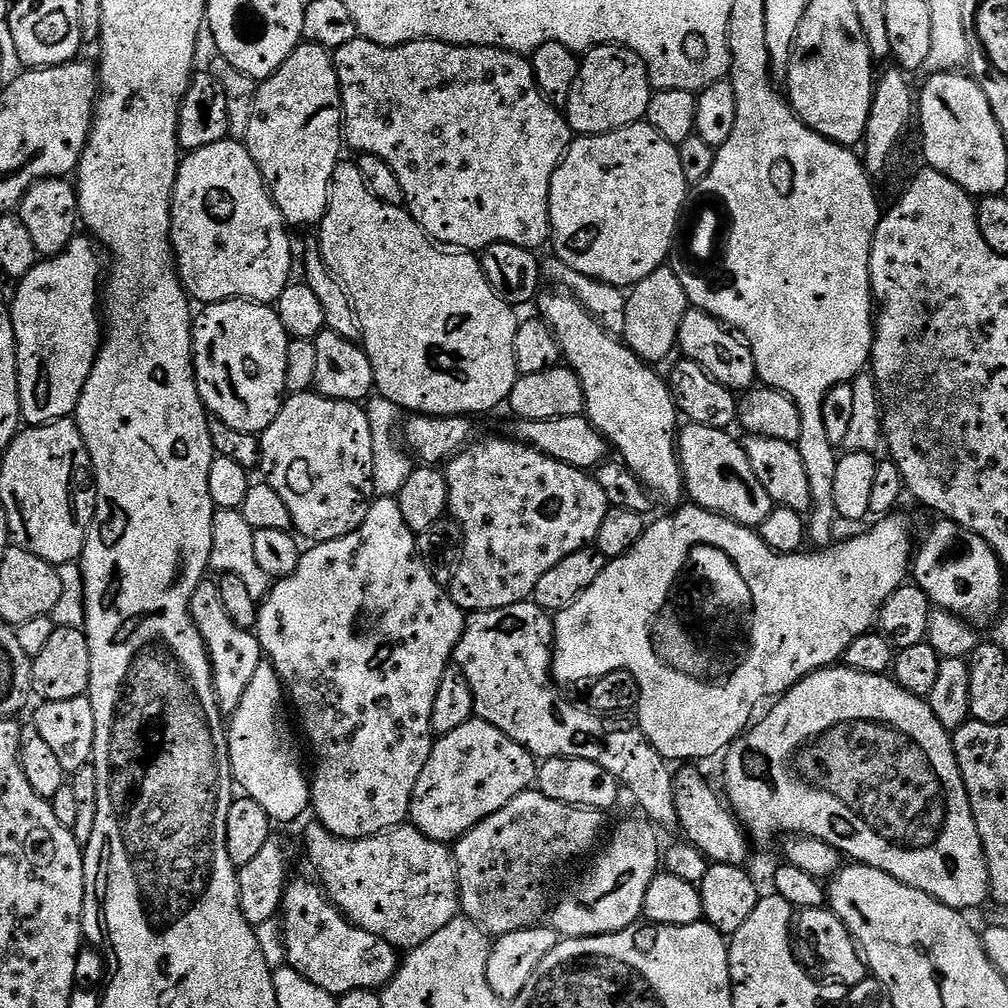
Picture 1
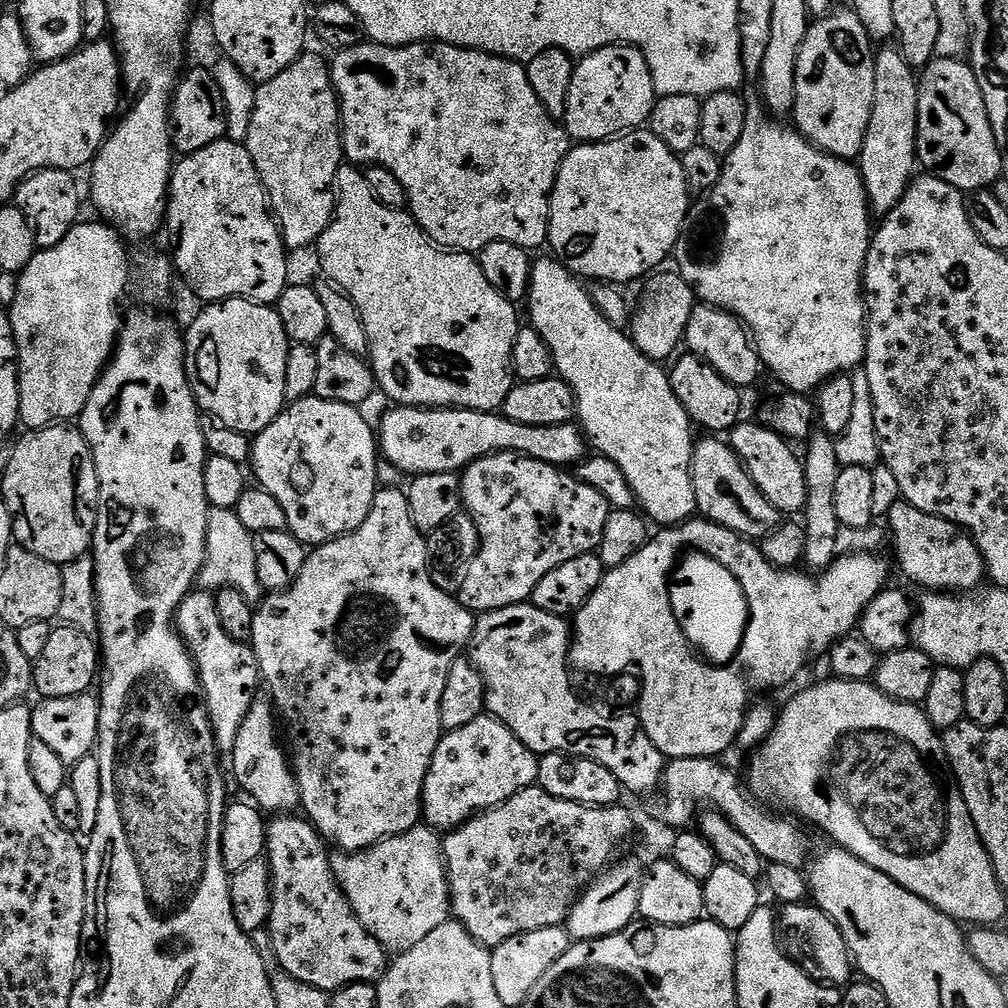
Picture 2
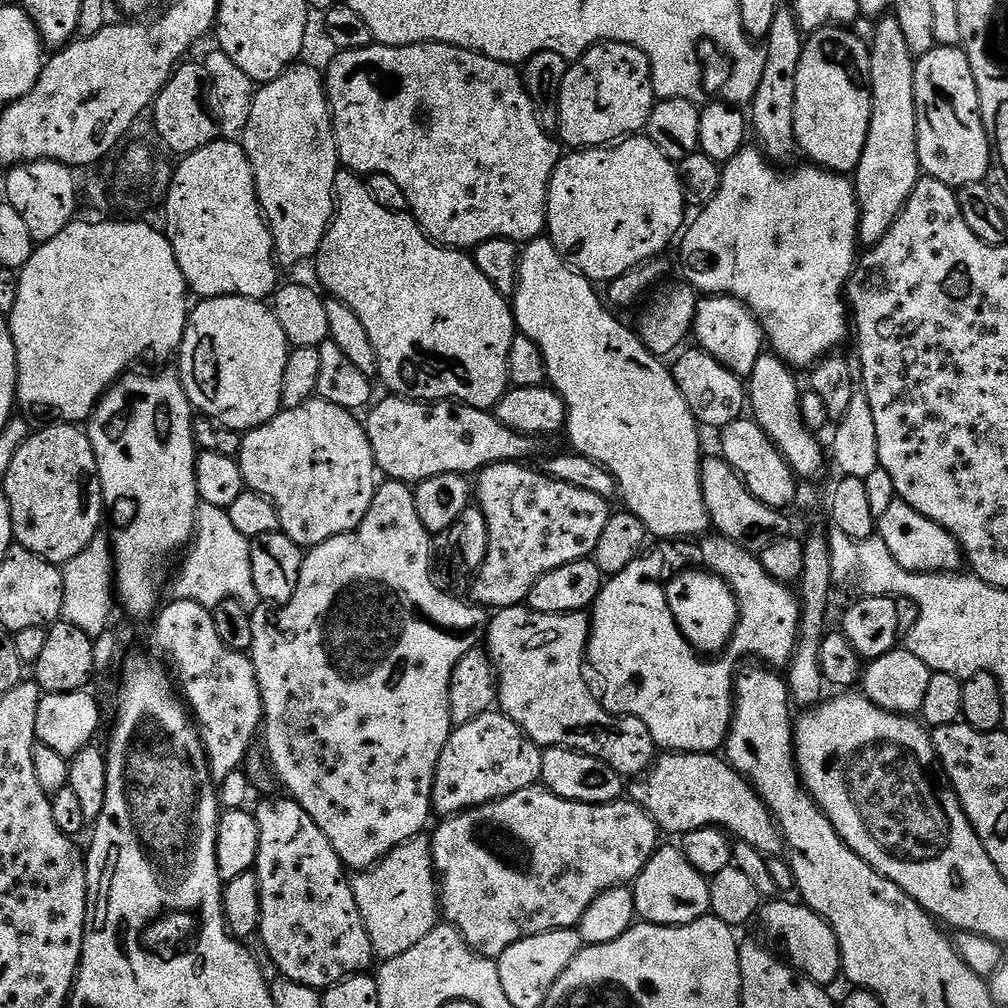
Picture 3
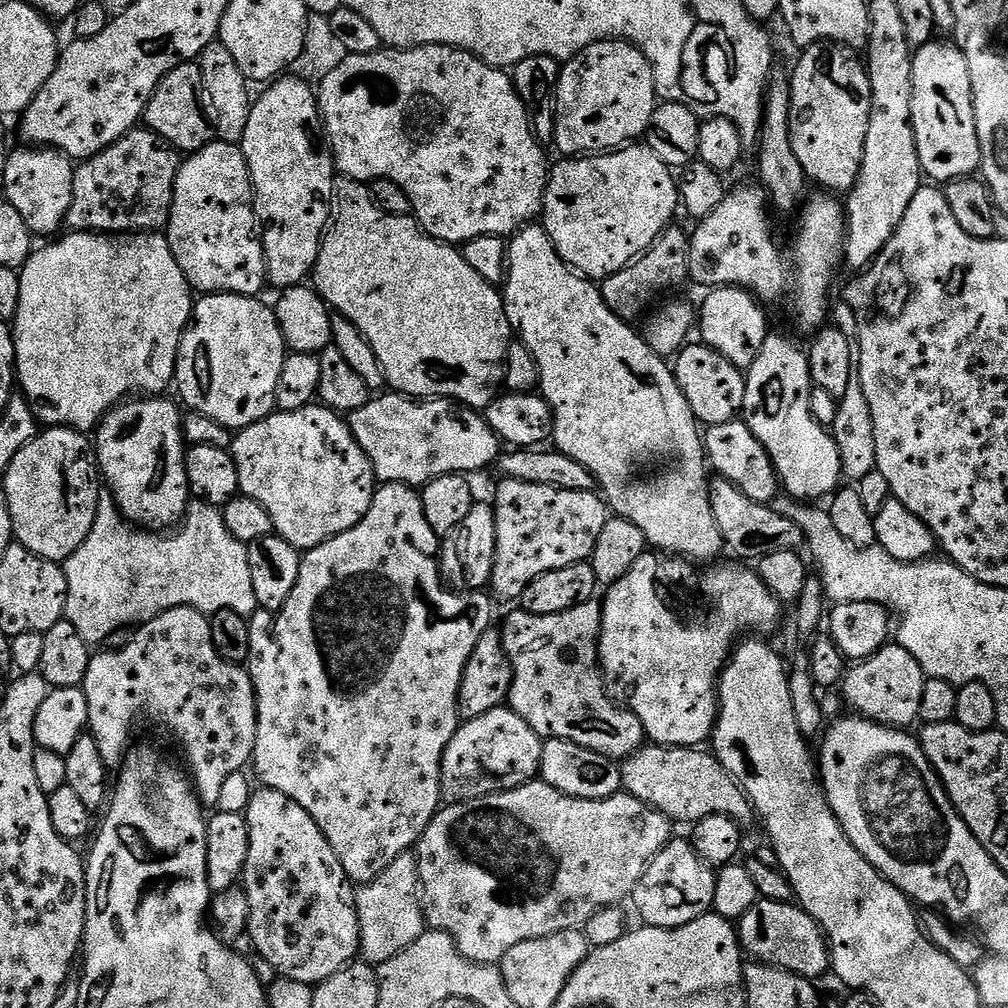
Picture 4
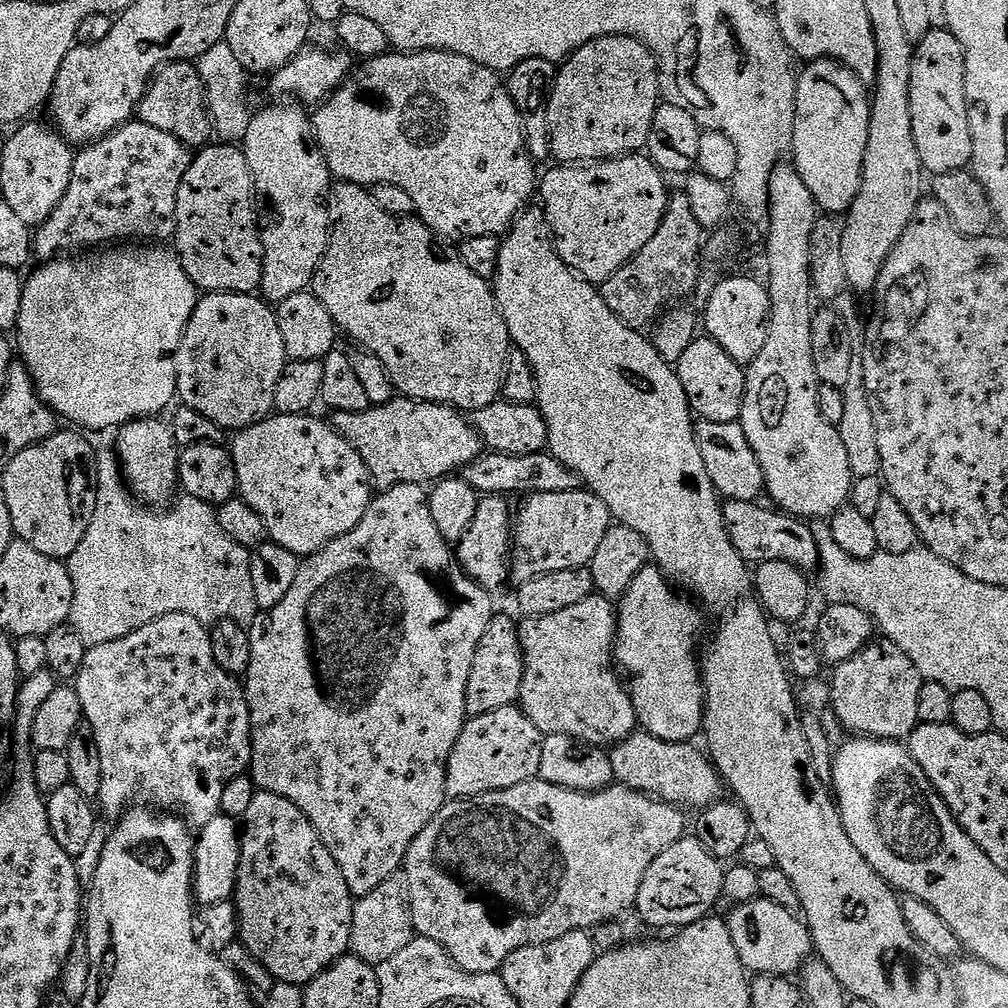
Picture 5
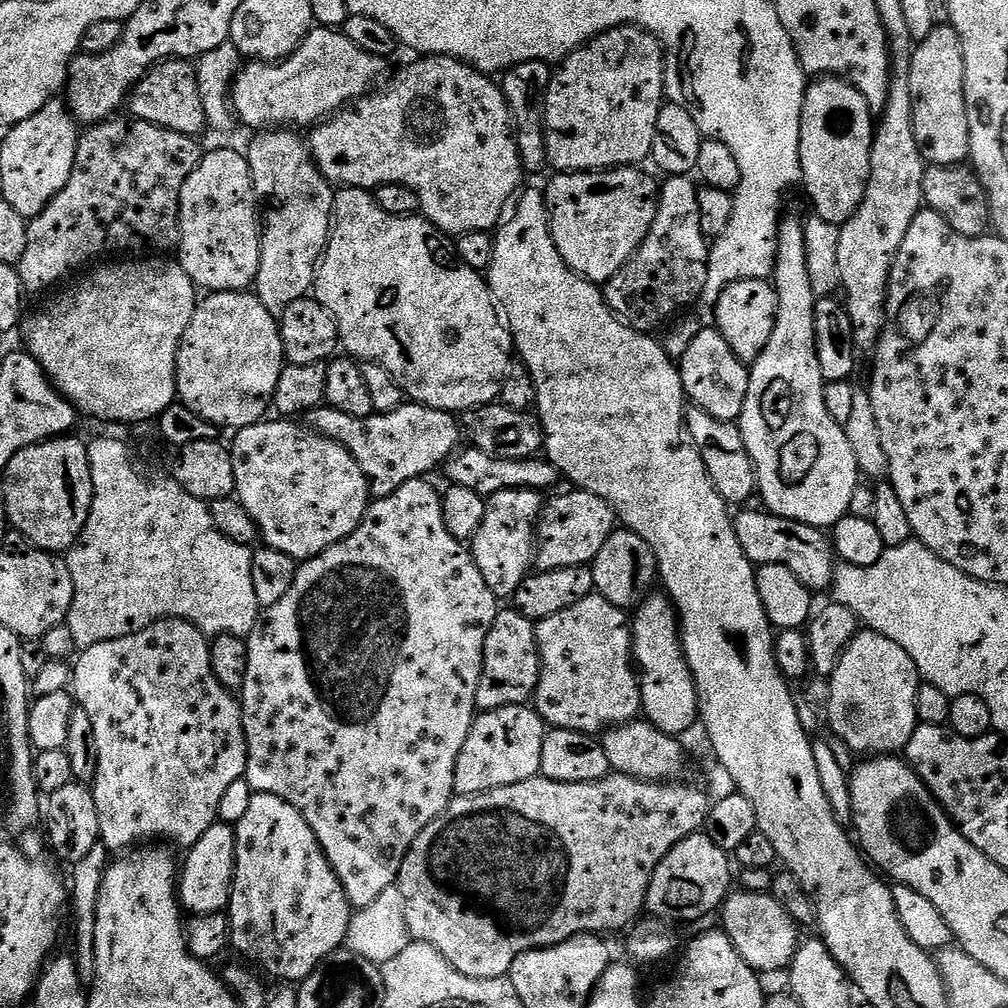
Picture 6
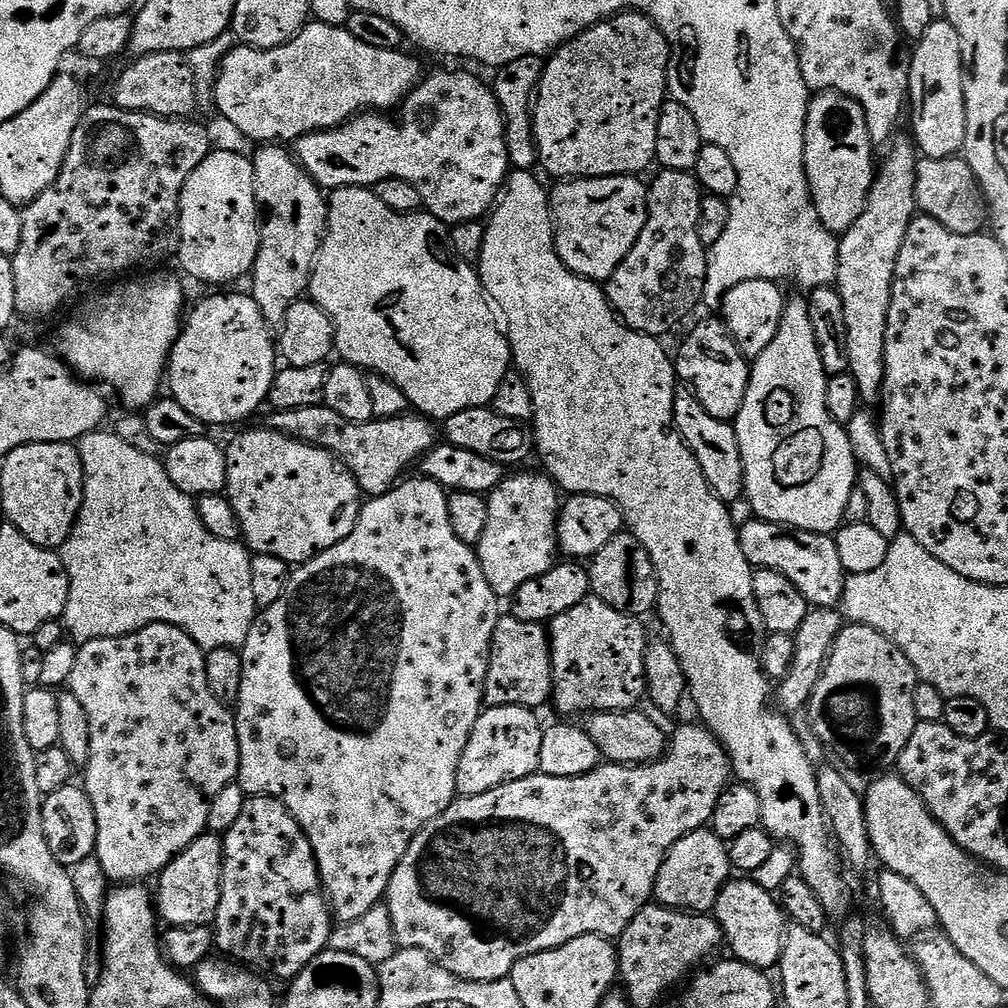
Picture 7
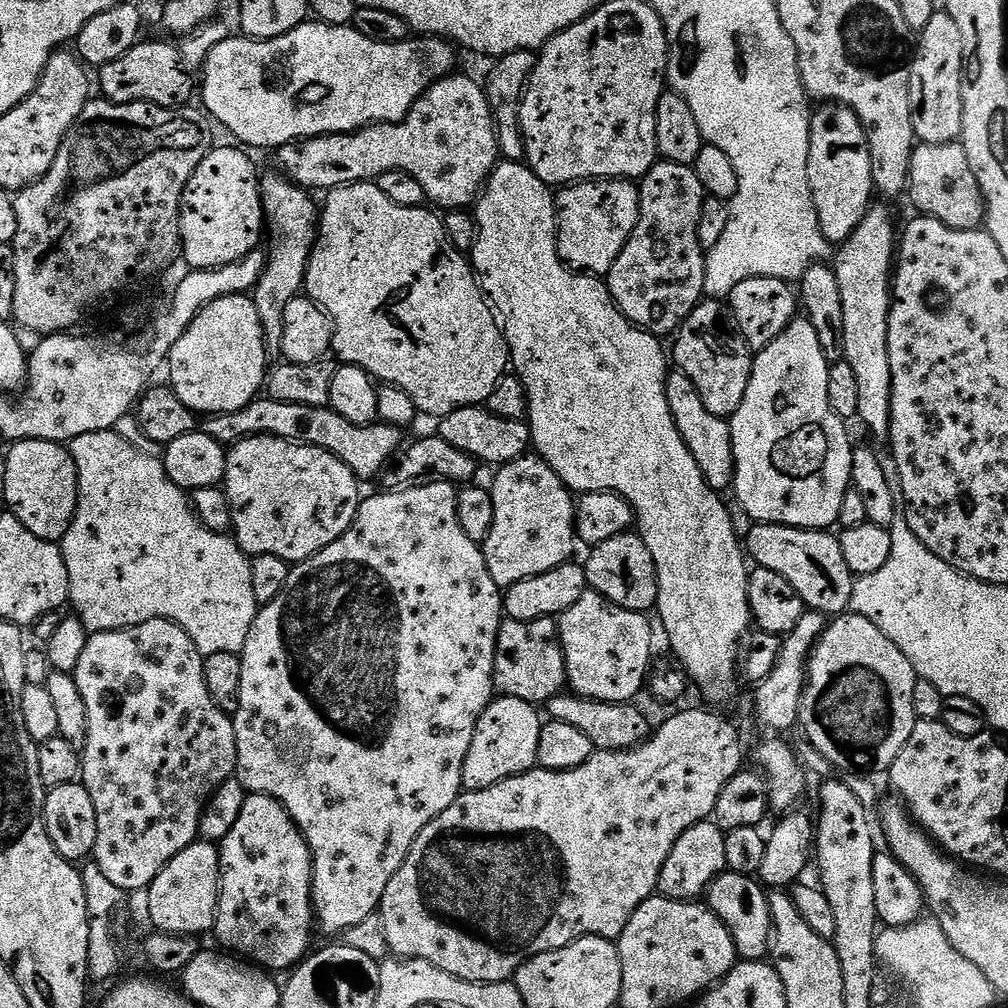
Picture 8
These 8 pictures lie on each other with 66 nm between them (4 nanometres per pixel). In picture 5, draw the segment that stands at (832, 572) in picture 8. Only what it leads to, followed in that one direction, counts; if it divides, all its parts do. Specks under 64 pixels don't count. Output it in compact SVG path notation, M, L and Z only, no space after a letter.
M737 500L727 501L723 505L726 530L730 534L730 542L734 542L734 550L738 550L741 558L752 566L777 560L790 562L805 570L815 569L820 563L816 532L808 529L809 525L803 519L760 506L756 502L743 504Z

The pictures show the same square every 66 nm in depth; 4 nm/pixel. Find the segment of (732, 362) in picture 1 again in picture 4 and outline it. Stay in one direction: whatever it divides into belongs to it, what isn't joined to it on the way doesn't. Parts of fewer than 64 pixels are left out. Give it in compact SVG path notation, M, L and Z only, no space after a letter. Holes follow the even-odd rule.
M716 286L701 304L698 304L698 336L708 348L718 350L726 362L734 362L741 370L747 370L758 358L762 342L770 334L765 305L744 288ZM764 307L764 308L763 308Z

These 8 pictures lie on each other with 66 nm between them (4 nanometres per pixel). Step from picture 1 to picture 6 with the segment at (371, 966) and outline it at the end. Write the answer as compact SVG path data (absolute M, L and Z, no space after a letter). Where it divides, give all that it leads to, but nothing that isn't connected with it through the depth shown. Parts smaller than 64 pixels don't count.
M269 792L255 793L246 814L234 827L234 882L226 909L231 947L236 947L237 954L245 956L249 965L257 964L252 966L261 973L269 972L284 980L280 982L302 982L313 970L344 948L346 930L354 910L324 851L318 846L318 838L314 838L314 832L310 826L306 826L306 818L302 818L302 814L290 802Z

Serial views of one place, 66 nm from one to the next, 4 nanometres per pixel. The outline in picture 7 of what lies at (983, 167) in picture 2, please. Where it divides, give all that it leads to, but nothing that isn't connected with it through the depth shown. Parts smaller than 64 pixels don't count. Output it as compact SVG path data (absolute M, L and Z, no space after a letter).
M946 18L933 19L930 30L915 41L908 69L908 98L912 133L919 155L924 158L950 158L966 142L966 102L964 101L964 44L958 30Z

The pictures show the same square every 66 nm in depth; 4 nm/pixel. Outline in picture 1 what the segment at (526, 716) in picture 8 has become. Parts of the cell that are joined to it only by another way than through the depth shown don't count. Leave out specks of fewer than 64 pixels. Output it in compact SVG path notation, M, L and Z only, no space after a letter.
M468 720L458 730L450 730L450 734L439 737L432 745L432 753L422 766L422 775L418 778L418 786L414 786L414 798L408 811L410 823L426 838L436 840L440 844L451 845L465 836L471 828L478 826L490 814L498 814L506 802L518 798L518 794L529 791L538 780L538 761L530 755L518 742L506 738L498 726L490 726L490 722Z

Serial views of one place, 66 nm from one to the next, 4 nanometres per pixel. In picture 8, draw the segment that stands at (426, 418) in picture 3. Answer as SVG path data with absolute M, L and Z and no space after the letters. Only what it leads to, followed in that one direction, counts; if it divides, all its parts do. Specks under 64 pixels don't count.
M257 398L238 412L231 412L226 416L208 416L205 421L205 424L204 421L202 424L202 431L225 446L231 446L255 436L273 436L291 444L326 450L334 454L334 458L350 466L350 470L361 482L372 480L375 476L377 479L402 448L401 429L389 424L377 422L366 426L354 426L346 422L342 414L338 414L327 406L323 408L298 406L271 398Z

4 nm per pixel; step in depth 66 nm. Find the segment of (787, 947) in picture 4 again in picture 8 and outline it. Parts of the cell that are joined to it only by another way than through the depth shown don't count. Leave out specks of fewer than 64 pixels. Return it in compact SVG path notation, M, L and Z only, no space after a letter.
M730 871L721 872L706 893L707 907L730 930L734 938L736 955L744 962L760 962L772 947L772 915L768 905L769 893L759 879Z

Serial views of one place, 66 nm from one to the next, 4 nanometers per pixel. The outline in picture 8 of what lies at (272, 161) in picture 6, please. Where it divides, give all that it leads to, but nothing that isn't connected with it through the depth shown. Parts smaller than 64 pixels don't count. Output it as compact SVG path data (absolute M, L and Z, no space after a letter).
M265 175L260 181L260 200L264 204L264 218L267 235L272 235L272 256L267 261L264 275L254 289L254 299L258 318L264 331L264 345L269 361L276 362L282 356L282 334L286 306L301 295L304 279L308 273L308 263L312 249L316 247L318 235L318 204L311 200L309 193L298 184L293 184L287 176Z

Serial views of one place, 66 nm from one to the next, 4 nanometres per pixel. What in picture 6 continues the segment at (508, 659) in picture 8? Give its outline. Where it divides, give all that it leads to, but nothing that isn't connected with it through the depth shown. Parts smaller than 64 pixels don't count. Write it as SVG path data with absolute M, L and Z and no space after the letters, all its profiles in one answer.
M501 607L494 618L494 626L488 628L486 642L482 650L482 676L478 678L478 694L476 706L480 712L493 712L515 704L527 705L536 695L536 687L540 681L540 651L536 642L536 625L515 607Z

